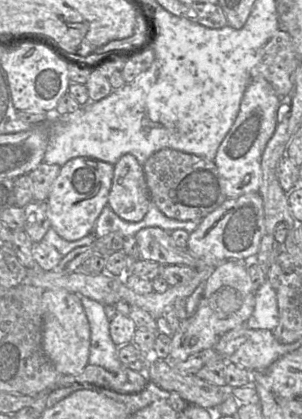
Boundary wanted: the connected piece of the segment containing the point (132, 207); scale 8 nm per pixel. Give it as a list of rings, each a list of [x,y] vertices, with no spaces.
[[[125,154],[113,166],[114,174],[108,195],[108,206],[125,221],[141,221],[152,203],[142,165],[133,155]]]

